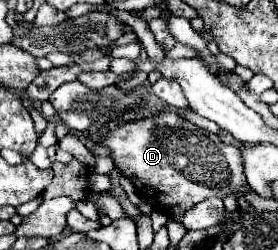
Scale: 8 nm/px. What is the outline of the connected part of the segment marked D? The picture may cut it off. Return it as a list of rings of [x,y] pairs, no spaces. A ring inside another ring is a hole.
[[[160,112],[156,116],[150,116],[150,118],[116,124],[96,144],[106,146],[106,148],[112,150],[114,164],[134,184],[140,198],[146,204],[150,204],[154,210],[164,212],[170,220],[180,222],[180,218],[184,216],[184,212],[188,208],[192,208],[194,204],[198,204],[198,202],[202,202],[206,198],[224,200],[228,194],[234,194],[236,198],[238,196],[244,198],[246,194],[250,194],[250,190],[248,190],[250,186],[248,186],[248,182],[246,182],[246,178],[242,174],[242,166],[240,166],[242,158],[238,154],[238,148],[220,142],[218,134],[210,134],[208,130],[198,128],[194,122],[182,118],[180,114],[174,114],[174,112]]]

